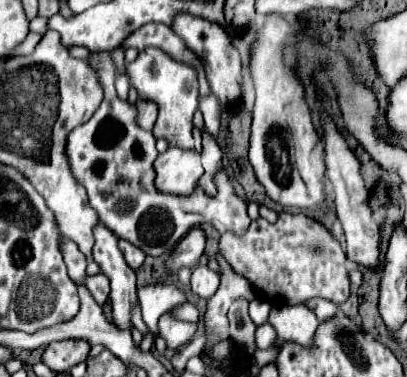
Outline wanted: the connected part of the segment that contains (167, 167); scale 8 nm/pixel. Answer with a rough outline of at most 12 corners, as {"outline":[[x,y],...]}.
{"outline":[[169,147],[155,161],[163,193],[189,195],[203,175],[199,151]]}

